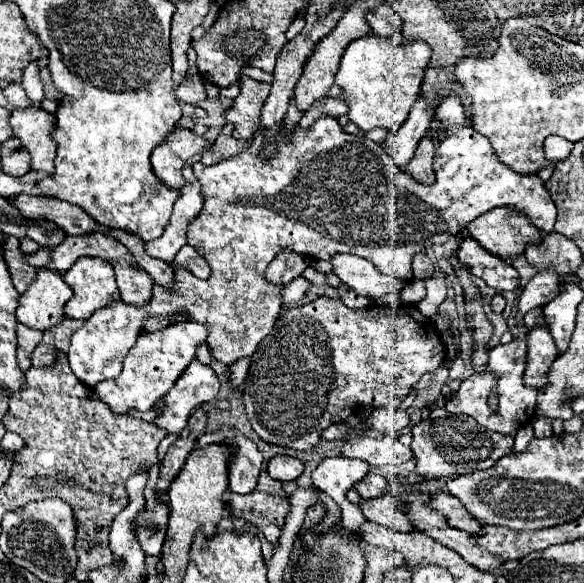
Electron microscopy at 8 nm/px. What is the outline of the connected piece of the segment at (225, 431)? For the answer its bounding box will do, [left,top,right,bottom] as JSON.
[196,425,262,495]

